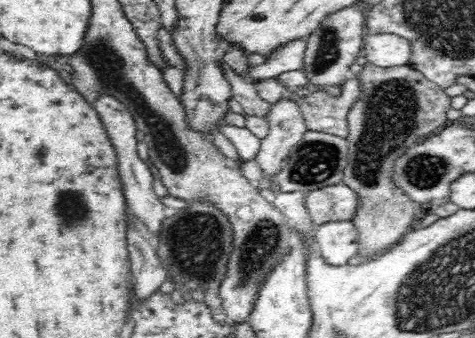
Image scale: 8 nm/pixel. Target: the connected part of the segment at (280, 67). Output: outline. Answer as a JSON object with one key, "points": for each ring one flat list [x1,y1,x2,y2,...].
{"points":[[304,39,285,44,281,50,271,54,263,65,250,67,250,80,255,82,259,79,278,77,288,70,301,69,306,48]]}

